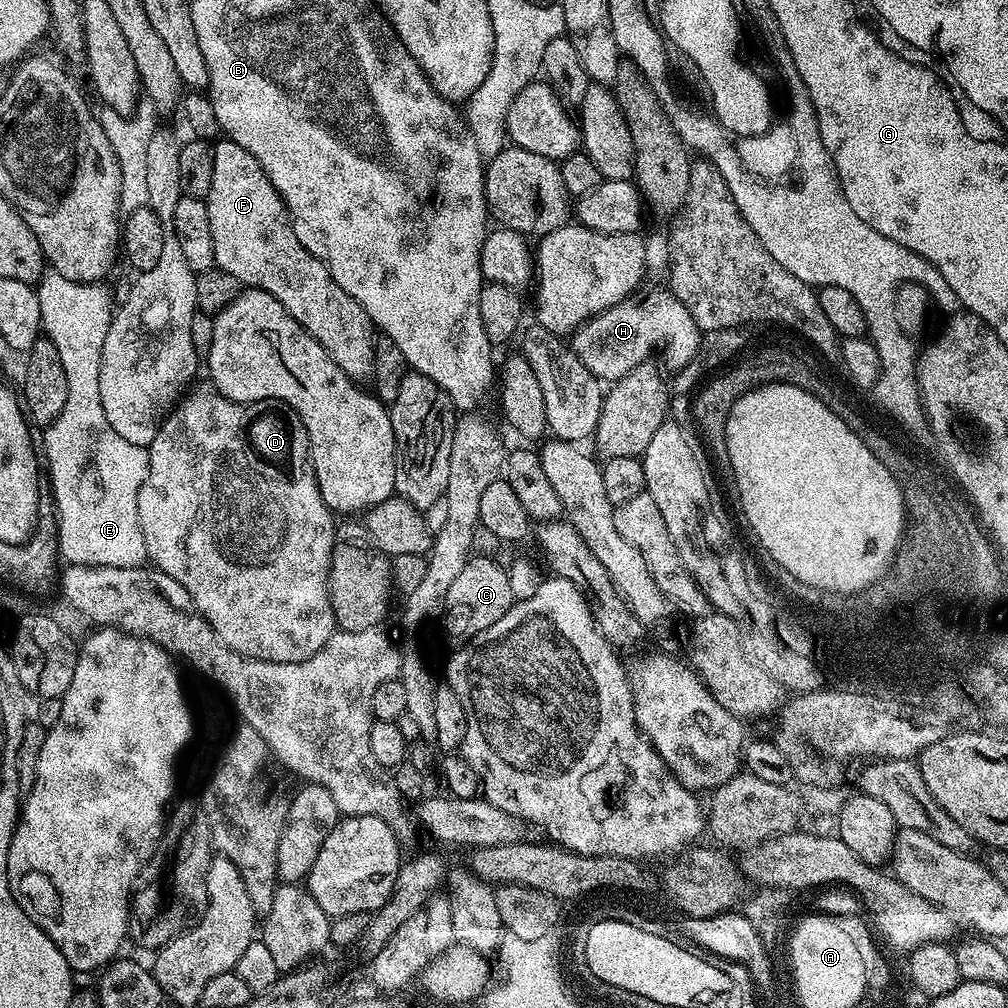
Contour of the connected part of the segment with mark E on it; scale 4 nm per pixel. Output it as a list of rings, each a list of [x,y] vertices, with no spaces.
[[[48,270],[40,277],[35,285],[38,294],[38,302],[40,303],[40,323],[42,325],[43,335],[50,341],[54,342],[54,346],[58,350],[58,358],[62,358],[62,370],[66,370],[66,406],[62,410],[62,414],[54,420],[52,425],[43,429],[44,448],[42,444],[42,456],[46,461],[46,476],[52,481],[52,499],[56,502],[56,527],[58,529],[58,552],[61,557],[65,556],[68,564],[85,564],[86,566],[118,566],[119,568],[139,568],[148,560],[146,554],[146,546],[142,538],[142,526],[138,522],[138,494],[142,490],[142,482],[146,482],[146,474],[148,473],[148,450],[144,446],[131,445],[126,442],[110,426],[109,419],[103,413],[102,397],[99,394],[99,371],[102,370],[102,348],[106,339],[107,331],[110,330],[114,303],[111,291],[107,287],[103,288],[103,283],[95,284],[79,284],[70,278],[66,278],[62,274]]]

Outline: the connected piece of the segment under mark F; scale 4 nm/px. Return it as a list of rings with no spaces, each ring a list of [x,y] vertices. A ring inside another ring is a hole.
[[[227,138],[217,139],[212,144],[212,154],[214,178],[210,182],[206,199],[210,210],[210,235],[214,238],[216,267],[226,270],[226,274],[234,274],[241,286],[261,288],[274,294],[274,298],[278,298],[278,302],[286,306],[289,314],[319,342],[322,350],[330,354],[330,358],[334,358],[336,365],[347,376],[371,377],[376,345],[371,318],[366,310],[362,310],[362,306],[358,306],[358,302],[354,302],[354,298],[350,298],[350,294],[346,294],[346,290],[342,290],[342,286],[338,286],[338,282],[334,282],[334,278],[330,278],[330,270],[326,270],[324,263],[314,258],[314,254],[310,254],[310,250],[306,250],[302,242],[298,242],[298,234],[294,234],[284,199],[280,197],[278,190],[274,190],[258,158],[242,150],[238,142]]]

